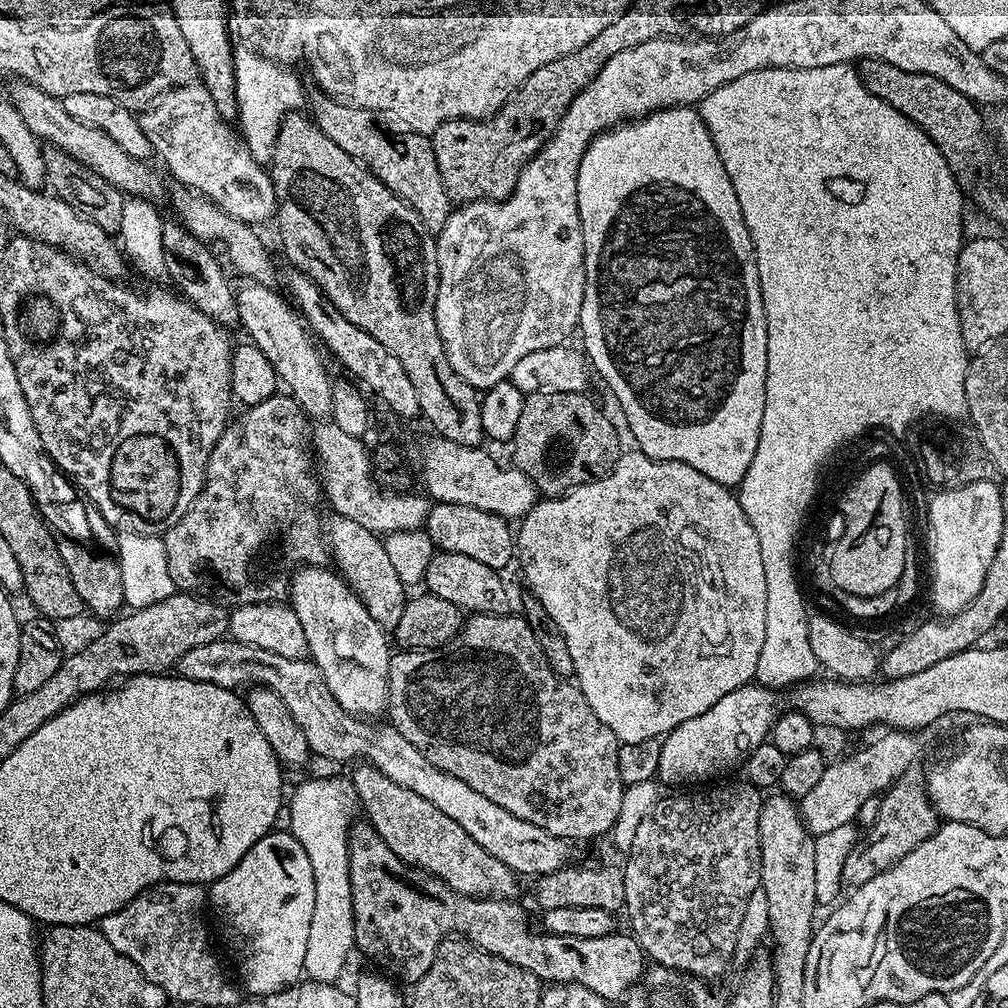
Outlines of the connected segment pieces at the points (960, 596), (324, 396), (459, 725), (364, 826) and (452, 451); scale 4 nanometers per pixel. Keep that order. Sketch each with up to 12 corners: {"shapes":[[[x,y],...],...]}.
{"shapes":[[[996,480],[928,504],[932,604],[974,600],[1002,538]],[[273,287],[235,293],[239,327],[316,422],[334,380],[304,320]],[[523,615],[397,651],[387,719],[569,842],[607,837],[621,743]],[[348,832],[355,947],[397,981],[455,934],[541,982],[619,1001],[646,957],[620,930],[528,928],[508,898]],[[435,434],[414,468],[433,501],[522,518],[534,482]]]}

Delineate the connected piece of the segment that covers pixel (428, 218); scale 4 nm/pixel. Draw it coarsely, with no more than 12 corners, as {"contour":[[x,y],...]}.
{"contour":[[307,93],[322,134],[438,234],[454,205],[427,135]]}

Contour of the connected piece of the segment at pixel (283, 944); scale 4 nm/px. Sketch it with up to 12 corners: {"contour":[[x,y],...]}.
{"contour":[[263,836],[206,900],[244,943],[243,991],[305,975],[314,870]]}

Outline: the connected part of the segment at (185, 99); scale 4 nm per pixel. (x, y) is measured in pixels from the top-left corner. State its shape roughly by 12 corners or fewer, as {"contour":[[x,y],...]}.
{"contour":[[199,82],[139,113],[177,185],[260,226],[269,169]]}

